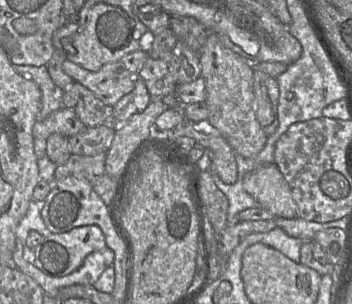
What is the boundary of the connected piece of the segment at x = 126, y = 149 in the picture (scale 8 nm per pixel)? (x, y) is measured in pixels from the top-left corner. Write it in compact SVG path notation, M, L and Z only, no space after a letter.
M151 100L148 106L140 113L134 114L131 116L126 122L119 123L117 128L115 129L115 137L113 139L113 142L109 148L109 150L106 152L106 159L105 159L105 171L111 178L117 178L121 171L123 170L124 166L128 166L131 159L133 158L135 152L137 149L143 145L144 140L149 137L152 132L154 131L162 131L158 130L155 127L155 120L157 117L162 114L165 110L168 109L168 106L163 103L160 100Z

